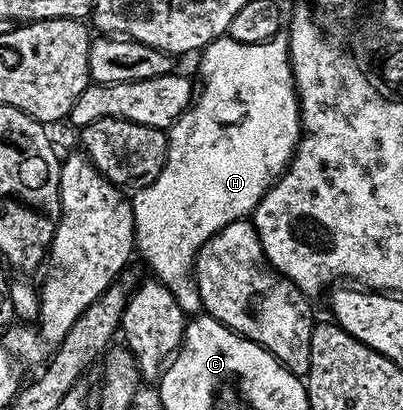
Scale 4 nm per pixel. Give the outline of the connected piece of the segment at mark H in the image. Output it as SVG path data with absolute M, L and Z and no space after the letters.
M277 34L265 43L246 45L227 37L215 39L199 52L200 58L200 79L204 84L200 87L200 96L193 98L183 113L176 119L176 124L168 131L168 156L162 173L150 185L139 188L131 196L132 212L134 213L134 229L136 230L135 250L148 261L148 267L153 276L174 293L174 301L179 303L189 302L189 298L197 296L196 280L194 278L194 260L197 251L204 246L204 242L214 233L218 233L226 225L234 221L251 216L252 210L258 205L258 201L264 196L273 183L283 175L292 156L296 153L296 144L302 138L300 125L300 101L296 98L296 85L292 81L292 66L288 63L288 39L283 34Z

